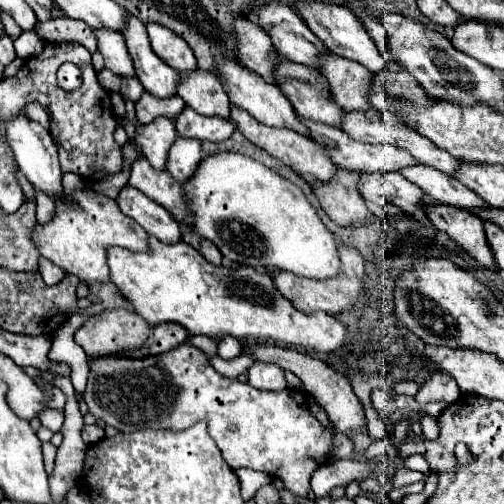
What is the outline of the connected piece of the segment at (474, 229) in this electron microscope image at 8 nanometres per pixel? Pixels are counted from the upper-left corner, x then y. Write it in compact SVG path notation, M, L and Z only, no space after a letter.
M425 204L423 206L431 224L451 236L467 256L475 258L481 266L495 270L493 252L487 244L485 230L481 218L471 214L469 210L453 210L453 206L441 204Z

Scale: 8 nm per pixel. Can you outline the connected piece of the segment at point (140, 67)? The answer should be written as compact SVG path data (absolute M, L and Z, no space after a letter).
M129 16L129 30L125 30L123 38L133 58L135 74L145 90L157 98L173 96L179 84L179 72L169 68L161 58L157 58L157 54L153 54L145 24L139 18Z

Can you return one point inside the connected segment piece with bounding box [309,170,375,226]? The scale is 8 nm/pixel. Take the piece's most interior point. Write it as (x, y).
(341, 200)

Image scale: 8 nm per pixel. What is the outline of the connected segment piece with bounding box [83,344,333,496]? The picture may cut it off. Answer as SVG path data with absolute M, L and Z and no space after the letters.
M181 344L165 354L139 358L137 362L133 362L131 358L93 358L93 362L89 362L89 380L83 398L89 406L89 412L97 420L103 420L119 432L135 432L145 428L183 430L203 420L207 424L209 436L215 440L225 462L233 470L251 468L267 472L283 480L285 488L297 496L309 494L311 474L323 464L323 460L329 458L333 444L333 428L329 424L329 418L313 398L291 388L279 392L257 390L247 382L239 382L237 378L221 376L207 362L207 356L193 344Z

